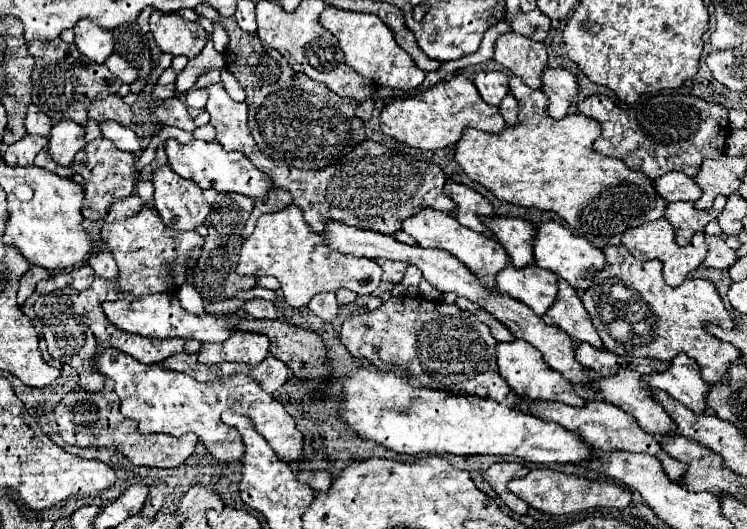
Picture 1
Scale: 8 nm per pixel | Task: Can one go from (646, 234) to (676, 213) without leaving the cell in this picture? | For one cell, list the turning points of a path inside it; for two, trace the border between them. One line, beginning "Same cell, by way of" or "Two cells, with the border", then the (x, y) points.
Two cells, with the border (663, 218), (667, 218), (667, 221), (673, 226), (677, 245), (687, 246), (690, 242)

